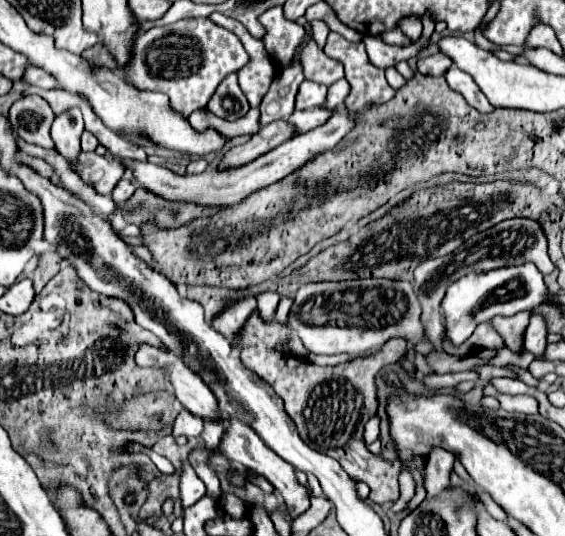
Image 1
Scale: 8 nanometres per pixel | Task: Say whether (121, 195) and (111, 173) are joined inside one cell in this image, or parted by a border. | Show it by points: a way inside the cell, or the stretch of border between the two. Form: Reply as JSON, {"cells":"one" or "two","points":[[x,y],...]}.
{"cells":"two","points":[[111,196],[112,191],[116,188],[116,185],[118,184],[118,181],[120,181],[120,179],[123,179],[126,176]]}

